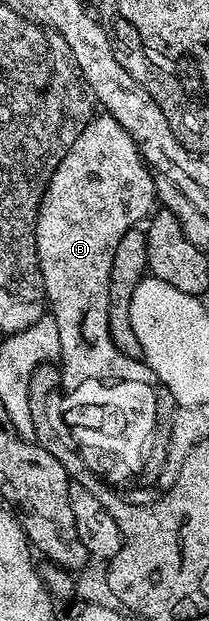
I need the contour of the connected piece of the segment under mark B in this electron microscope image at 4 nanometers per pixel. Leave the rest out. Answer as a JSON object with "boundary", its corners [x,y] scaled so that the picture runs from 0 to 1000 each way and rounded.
{"boundary":[[[522,184],[455,185],[431,201],[383,216],[383,222],[364,222],[364,229],[344,229],[344,235],[325,242],[325,248],[306,248],[306,254],[268,267],[268,274],[249,280],[249,287],[230,293],[230,300],[201,309],[201,329],[187,332],[182,356],[167,364],[172,396],[182,398],[187,428],[211,448],[211,461],[220,462],[215,481],[239,483],[234,501],[258,510],[258,517],[278,525],[287,538],[287,594],[292,617],[316,622],[368,618],[373,614],[402,610],[459,610],[522,617],[555,615],[708,615],[737,618],[746,607],[699,581],[656,572],[617,573],[603,567],[579,567],[545,556],[545,541],[526,536],[526,464],[536,470],[536,412],[555,409],[555,396],[574,396],[574,383],[593,383],[593,377],[612,369],[675,362],[742,340],[746,317],[737,314],[737,283],[727,277],[699,272],[703,259],[689,256],[684,246],[670,243],[641,224],[593,209],[593,203],[574,203],[574,196],[555,196],[555,190],[536,190]]]}

